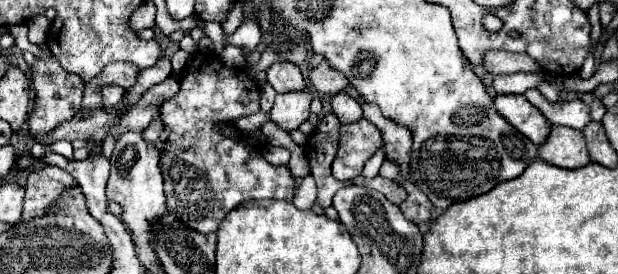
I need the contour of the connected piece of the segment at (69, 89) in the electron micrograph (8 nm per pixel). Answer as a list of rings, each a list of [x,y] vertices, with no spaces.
[[[50,56],[48,60],[36,60],[36,66],[32,68],[32,80],[34,80],[34,90],[36,90],[36,102],[28,118],[28,128],[36,142],[40,142],[42,146],[48,146],[44,142],[44,136],[52,132],[56,126],[60,126],[62,122],[78,114],[80,100],[84,96],[84,82],[80,80],[80,76],[64,72],[64,68],[58,64],[54,56]]]

